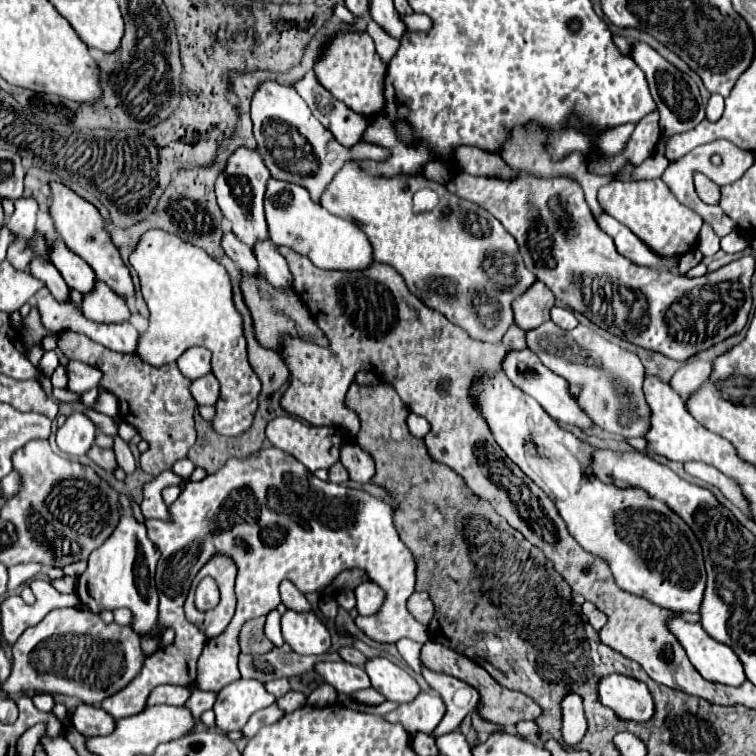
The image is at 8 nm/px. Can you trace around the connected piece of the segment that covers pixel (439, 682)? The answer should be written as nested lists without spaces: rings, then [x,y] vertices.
[[[422,669],[424,679],[428,681],[428,685],[440,693],[440,697],[446,703],[446,715],[440,721],[440,725],[434,731],[434,737],[448,733],[448,731],[456,731],[460,721],[470,713],[476,711],[480,705],[480,693],[474,691],[474,687],[470,687],[468,683],[450,677],[450,675],[442,675],[442,673],[434,673],[430,669]]]

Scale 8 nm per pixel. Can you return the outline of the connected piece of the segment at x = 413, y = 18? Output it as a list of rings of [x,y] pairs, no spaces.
[[[412,13],[412,15],[402,17],[402,19],[404,19],[404,23],[410,23],[408,25],[410,31],[420,33],[420,31],[430,31],[432,29],[432,19],[428,19],[428,15],[424,15],[424,13]]]

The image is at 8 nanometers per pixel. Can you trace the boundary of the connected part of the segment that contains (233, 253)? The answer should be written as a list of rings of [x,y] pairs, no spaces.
[[[226,233],[226,235],[224,235],[222,247],[224,247],[226,255],[236,263],[236,267],[238,267],[244,275],[262,275],[262,271],[260,271],[256,259],[254,259],[254,255],[252,255],[252,251],[250,251],[244,243],[240,243],[234,233]]]

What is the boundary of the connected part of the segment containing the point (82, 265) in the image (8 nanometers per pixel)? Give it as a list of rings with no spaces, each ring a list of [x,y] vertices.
[[[60,241],[52,243],[50,259],[54,267],[62,273],[70,289],[76,289],[80,293],[90,293],[94,289],[94,283],[96,283],[94,271],[86,265],[86,261],[82,261],[82,257],[74,255],[68,247],[64,247],[64,243]]]

